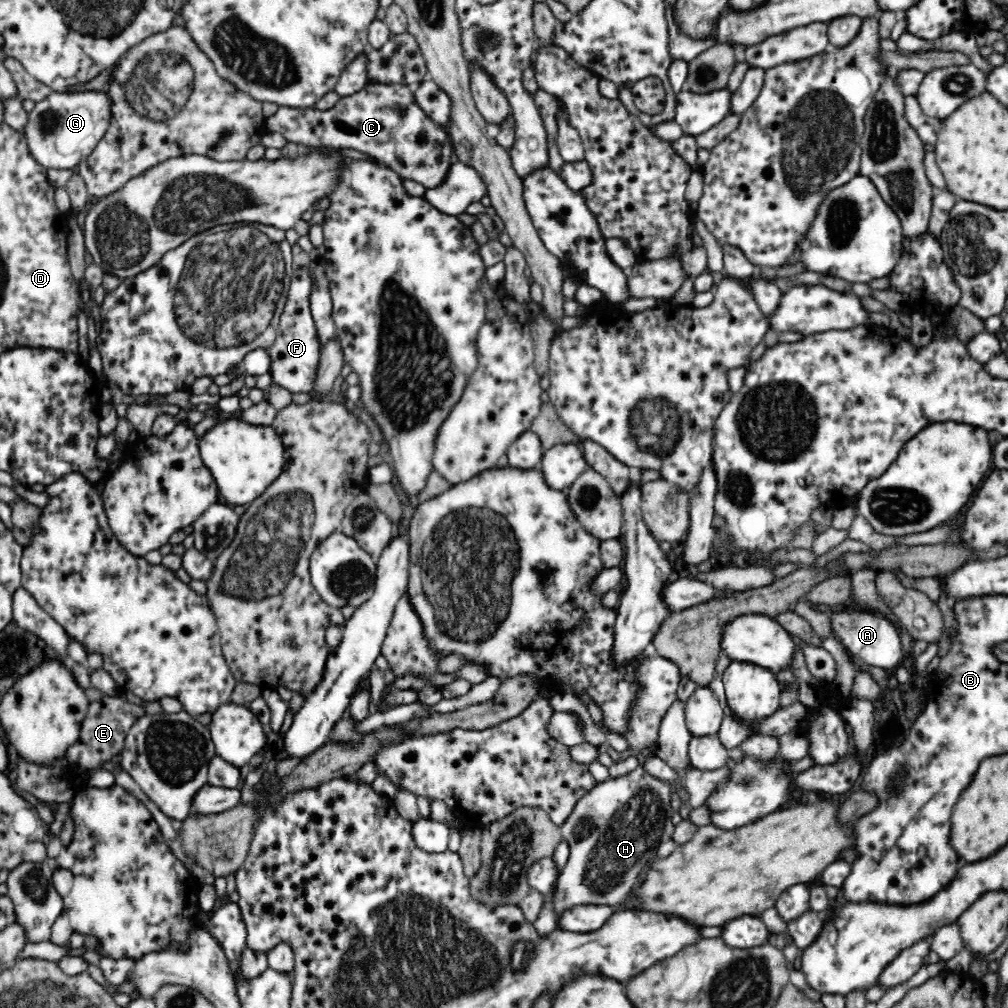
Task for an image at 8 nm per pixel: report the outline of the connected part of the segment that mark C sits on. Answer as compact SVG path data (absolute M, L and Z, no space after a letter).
M370 81L362 90L350 96L340 97L336 104L328 109L278 107L277 111L266 118L269 131L280 133L290 143L299 147L331 146L333 148L354 148L358 152L365 152L373 159L387 164L403 179L424 185L427 189L439 187L446 178L451 164L455 161L453 144L449 133L442 126L437 125L418 106L414 87L403 84L382 84Z

